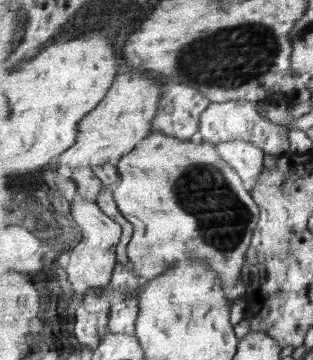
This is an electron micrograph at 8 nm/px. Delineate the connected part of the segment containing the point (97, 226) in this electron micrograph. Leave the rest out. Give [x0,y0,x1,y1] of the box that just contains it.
[65,194,123,288]

